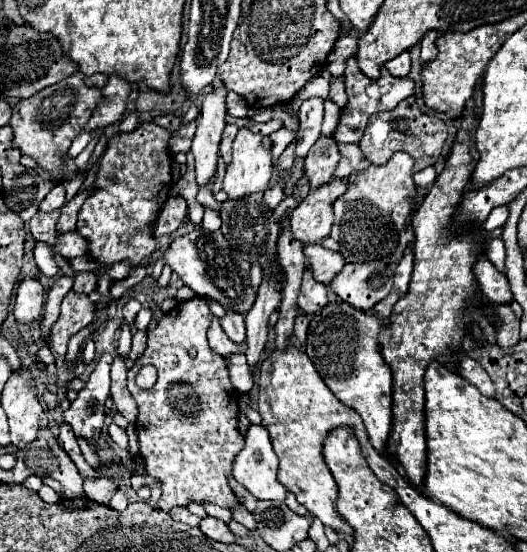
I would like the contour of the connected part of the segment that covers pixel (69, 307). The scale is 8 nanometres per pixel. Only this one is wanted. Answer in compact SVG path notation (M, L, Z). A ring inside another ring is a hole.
M67 293L61 303L61 315L49 333L49 347L57 355L65 355L71 335L75 335L93 321L93 311L95 305L85 293Z

